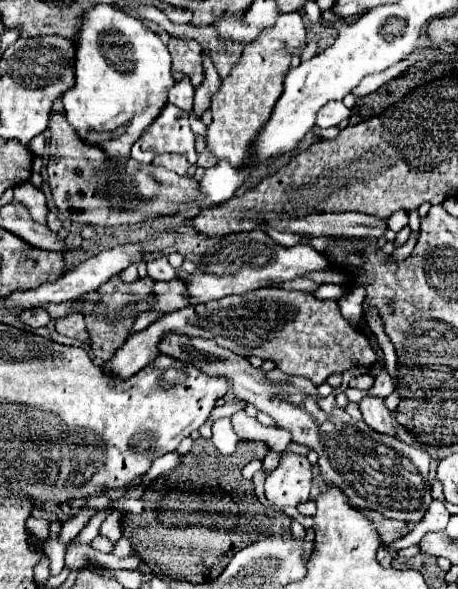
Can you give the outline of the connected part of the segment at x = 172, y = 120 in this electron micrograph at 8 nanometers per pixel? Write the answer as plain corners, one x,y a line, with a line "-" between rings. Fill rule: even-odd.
168,104
160,118
148,128
148,134
132,146
132,158
138,162
152,162
152,158
164,152
178,152
188,158
190,164
196,164
198,152
194,148
194,132
190,130
188,112

